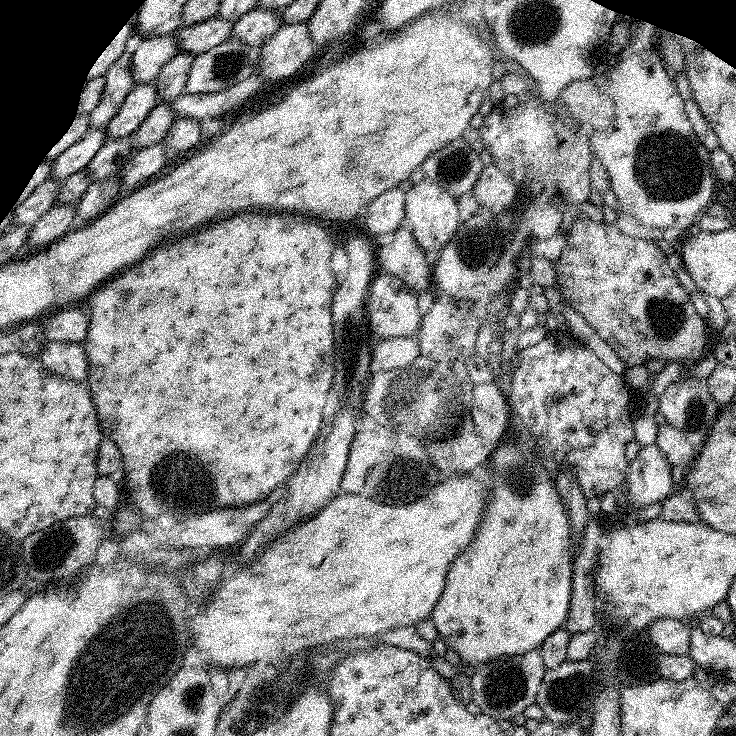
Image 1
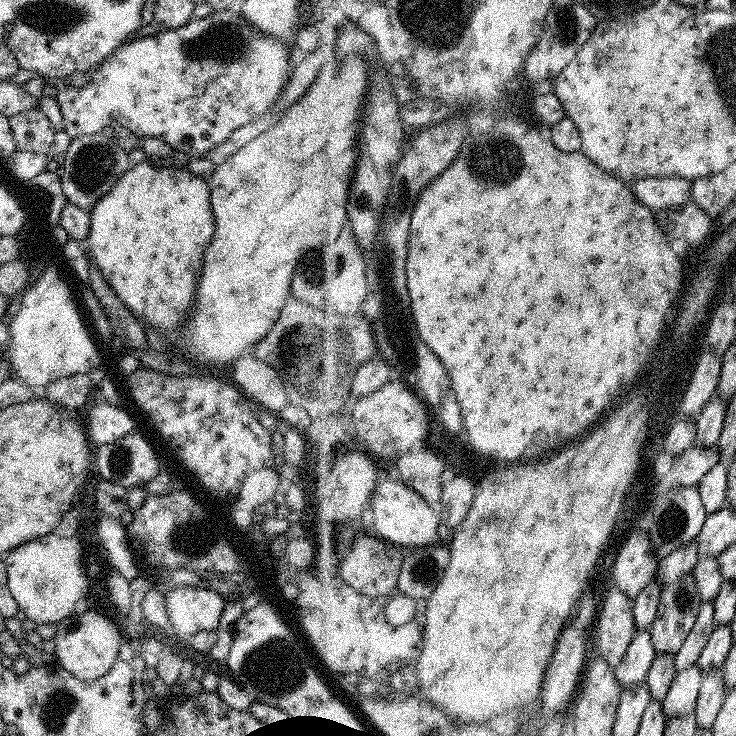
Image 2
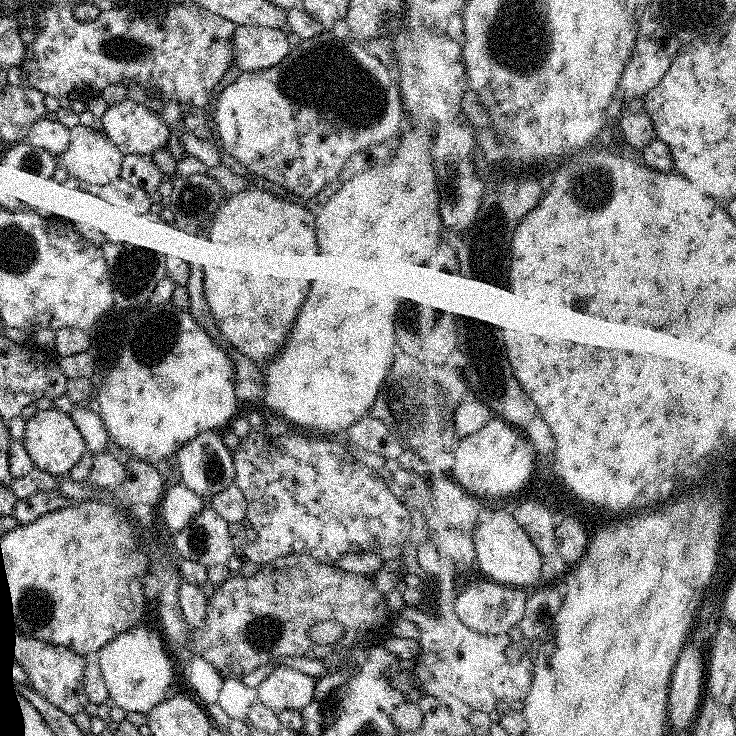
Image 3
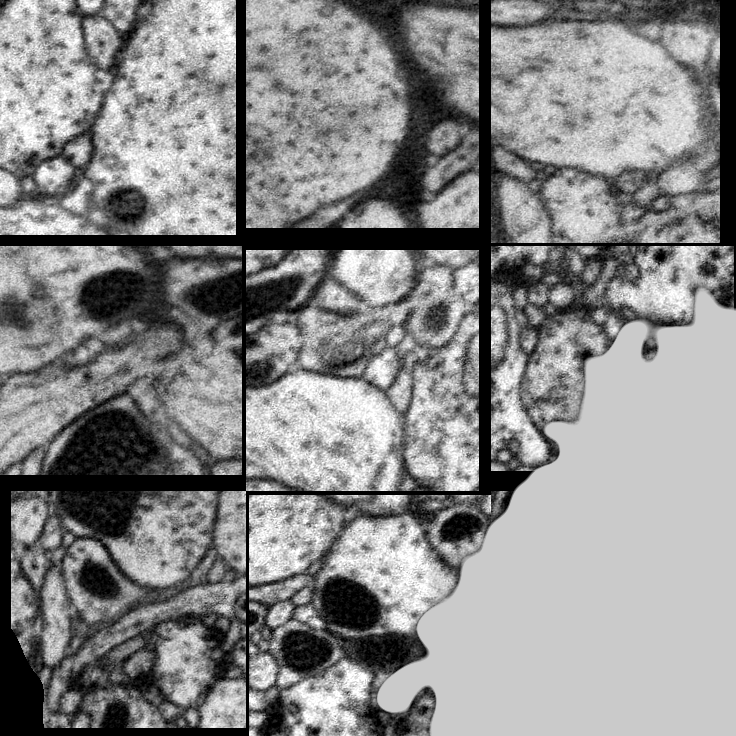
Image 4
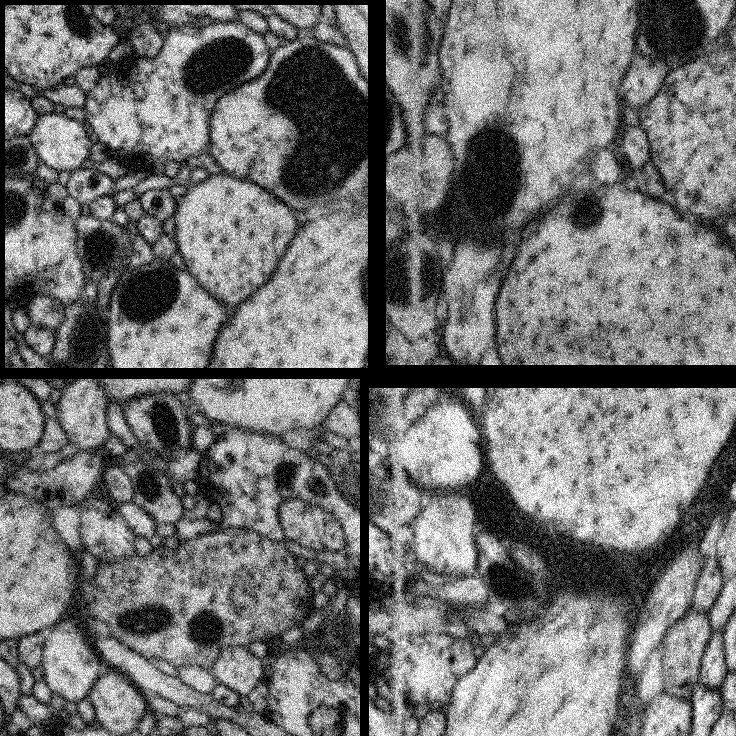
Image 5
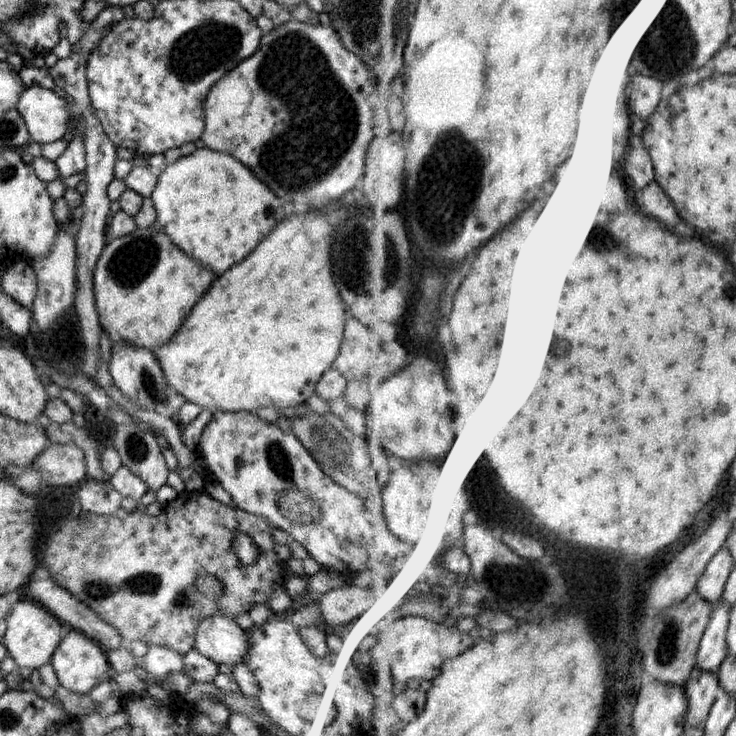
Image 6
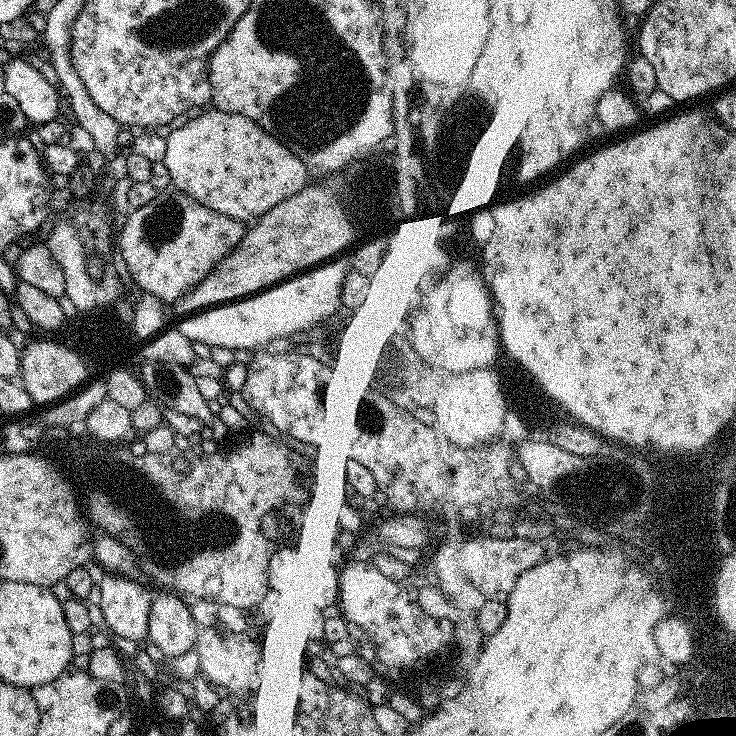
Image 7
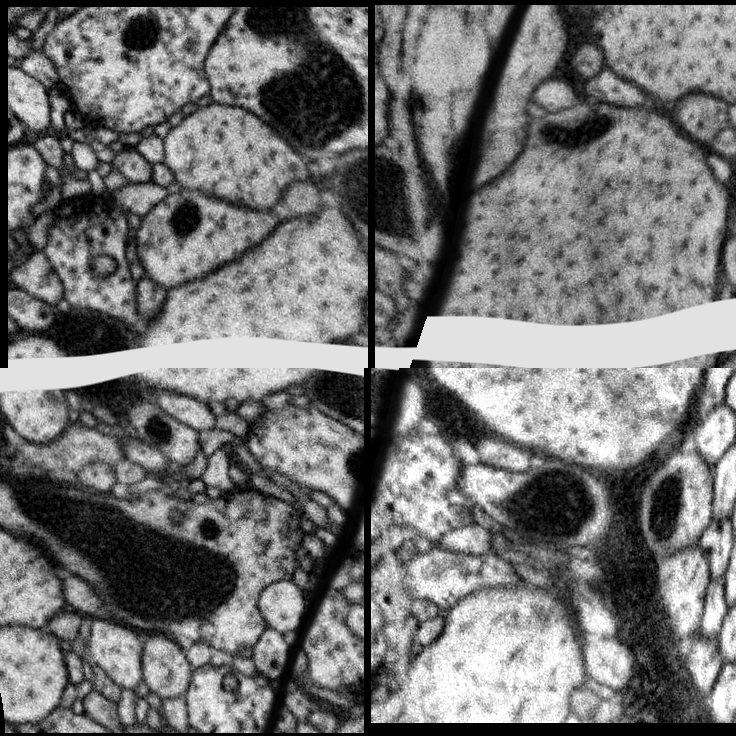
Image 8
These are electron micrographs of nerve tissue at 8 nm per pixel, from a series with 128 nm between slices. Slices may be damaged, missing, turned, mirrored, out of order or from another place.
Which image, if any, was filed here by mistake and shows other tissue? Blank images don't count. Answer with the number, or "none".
none

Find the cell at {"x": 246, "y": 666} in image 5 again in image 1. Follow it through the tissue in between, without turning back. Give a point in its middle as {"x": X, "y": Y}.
{"x": 717, "y": 262}

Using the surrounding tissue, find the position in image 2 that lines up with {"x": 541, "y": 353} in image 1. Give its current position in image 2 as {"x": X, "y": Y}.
{"x": 242, "y": 472}

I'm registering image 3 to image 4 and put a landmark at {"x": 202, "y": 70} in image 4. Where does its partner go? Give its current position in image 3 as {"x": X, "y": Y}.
{"x": 707, "y": 296}

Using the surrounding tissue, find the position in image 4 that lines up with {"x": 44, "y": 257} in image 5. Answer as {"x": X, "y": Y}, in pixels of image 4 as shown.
{"x": 332, "y": 708}

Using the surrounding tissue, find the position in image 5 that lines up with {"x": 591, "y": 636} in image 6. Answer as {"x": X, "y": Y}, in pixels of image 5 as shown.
{"x": 597, "y": 641}

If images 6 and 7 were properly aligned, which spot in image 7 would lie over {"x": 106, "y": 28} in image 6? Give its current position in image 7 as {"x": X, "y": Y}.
{"x": 87, "y": 1}

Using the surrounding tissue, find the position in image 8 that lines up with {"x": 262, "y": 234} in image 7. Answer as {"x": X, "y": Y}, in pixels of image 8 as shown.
{"x": 270, "y": 237}

